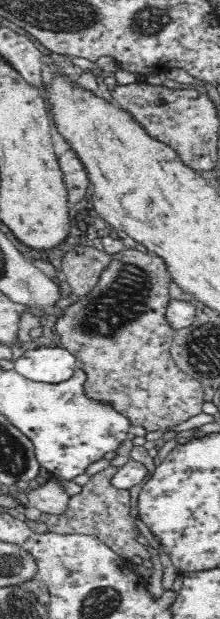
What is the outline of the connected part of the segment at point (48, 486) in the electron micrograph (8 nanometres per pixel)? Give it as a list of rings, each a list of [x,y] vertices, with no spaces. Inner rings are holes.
[[[52,475],[51,479],[39,485],[38,488],[34,487],[34,485],[22,487],[23,492],[27,495],[27,499],[29,500],[28,504],[37,508],[40,512],[50,513],[51,515],[61,515],[65,512],[68,509],[70,496],[60,482],[58,482],[59,480],[62,481],[63,479]]]

